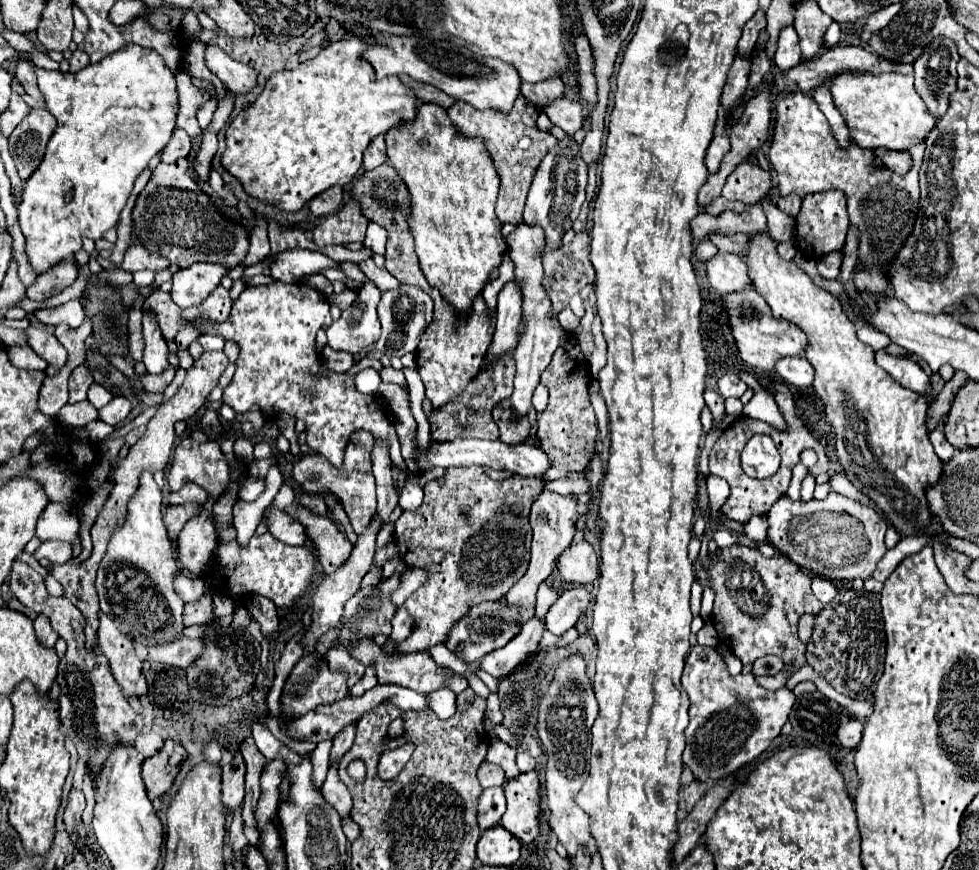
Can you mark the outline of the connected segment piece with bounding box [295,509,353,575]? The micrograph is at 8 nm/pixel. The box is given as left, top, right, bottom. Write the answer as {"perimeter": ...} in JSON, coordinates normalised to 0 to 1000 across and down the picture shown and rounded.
{"perimeter":[[[314,585],[314,594],[301,594],[301,597],[312,603],[314,615],[322,624],[324,640],[332,661],[342,659],[356,643],[361,624],[352,620],[352,615],[342,606],[342,601],[336,594],[320,592]]]}

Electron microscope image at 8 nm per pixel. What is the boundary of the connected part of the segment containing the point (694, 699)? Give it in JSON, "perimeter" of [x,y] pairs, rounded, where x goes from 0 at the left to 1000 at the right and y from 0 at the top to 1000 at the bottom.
{"perimeter":[[[716,741],[706,744],[696,785],[706,803],[698,877],[706,882],[712,898],[720,900],[741,895],[755,882],[771,875],[798,843],[812,806],[812,797],[806,790],[785,794],[771,783],[769,774],[747,778],[734,751]]]}

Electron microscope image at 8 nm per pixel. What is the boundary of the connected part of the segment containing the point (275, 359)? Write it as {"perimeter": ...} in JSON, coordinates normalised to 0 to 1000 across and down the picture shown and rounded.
{"perimeter":[[[281,323],[275,328],[263,328],[263,330],[248,332],[246,339],[238,346],[234,367],[228,371],[213,369],[213,364],[201,364],[197,369],[189,367],[185,355],[177,348],[175,339],[164,337],[164,334],[158,334],[154,341],[148,344],[146,360],[156,360],[156,364],[160,364],[160,374],[162,374],[169,392],[179,392],[179,385],[191,374],[197,378],[203,378],[205,383],[226,385],[234,392],[240,392],[244,397],[246,406],[244,406],[244,413],[240,417],[242,426],[238,431],[238,438],[228,447],[228,463],[234,466],[240,475],[252,475],[256,468],[265,468],[271,479],[297,477],[301,482],[309,482],[314,511],[322,521],[332,523],[340,537],[348,537],[348,530],[352,525],[352,511],[356,511],[356,502],[363,495],[373,493],[381,500],[383,507],[393,507],[397,511],[397,493],[401,491],[401,484],[399,484],[399,477],[395,472],[393,461],[387,454],[365,452],[365,447],[361,443],[363,431],[342,429],[330,420],[328,406],[324,403],[324,397],[322,397],[322,387],[330,374],[340,369],[336,353],[338,353],[336,344],[330,337],[318,332],[309,325],[291,328],[291,325]]]}

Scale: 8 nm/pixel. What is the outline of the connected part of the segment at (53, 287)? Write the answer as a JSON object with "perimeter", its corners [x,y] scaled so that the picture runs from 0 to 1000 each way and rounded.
{"perimeter":[[[75,298],[62,300],[54,309],[38,318],[38,323],[28,332],[28,341],[34,346],[46,346],[62,337],[66,330],[70,330],[79,321],[79,316],[81,316],[81,309]]]}

